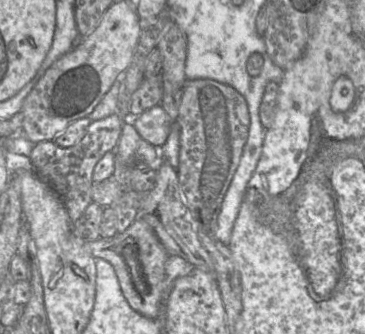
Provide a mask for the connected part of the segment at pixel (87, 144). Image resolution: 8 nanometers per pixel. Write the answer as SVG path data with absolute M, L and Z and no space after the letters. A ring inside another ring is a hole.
M118 113L92 121L81 139L72 147L59 147L53 140L42 141L33 148L30 160L37 176L62 199L70 219L75 223L93 202L91 189L95 165L109 151L114 151L122 132L123 119Z

